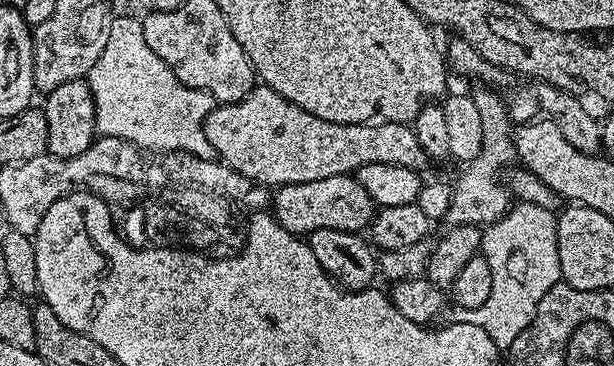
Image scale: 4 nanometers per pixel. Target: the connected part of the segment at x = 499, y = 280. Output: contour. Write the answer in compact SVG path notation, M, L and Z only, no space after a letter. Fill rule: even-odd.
M527 202L511 205L498 221L489 223L482 236L480 253L492 267L492 292L488 292L488 300L484 300L480 308L451 309L449 321L476 324L484 328L500 348L509 348L516 336L532 324L532 316L536 316L540 300L544 300L553 286L559 285L562 273L556 244L557 227L554 210L545 210Z

